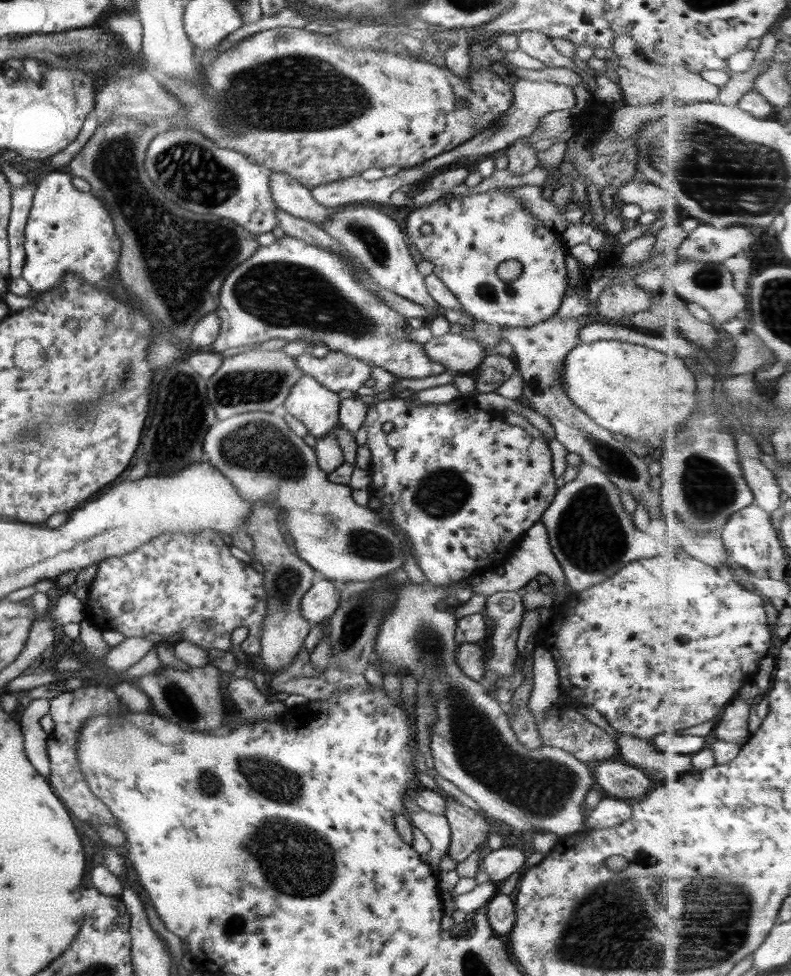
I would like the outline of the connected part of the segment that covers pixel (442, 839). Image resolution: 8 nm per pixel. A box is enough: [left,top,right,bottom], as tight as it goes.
[407,810,451,872]

